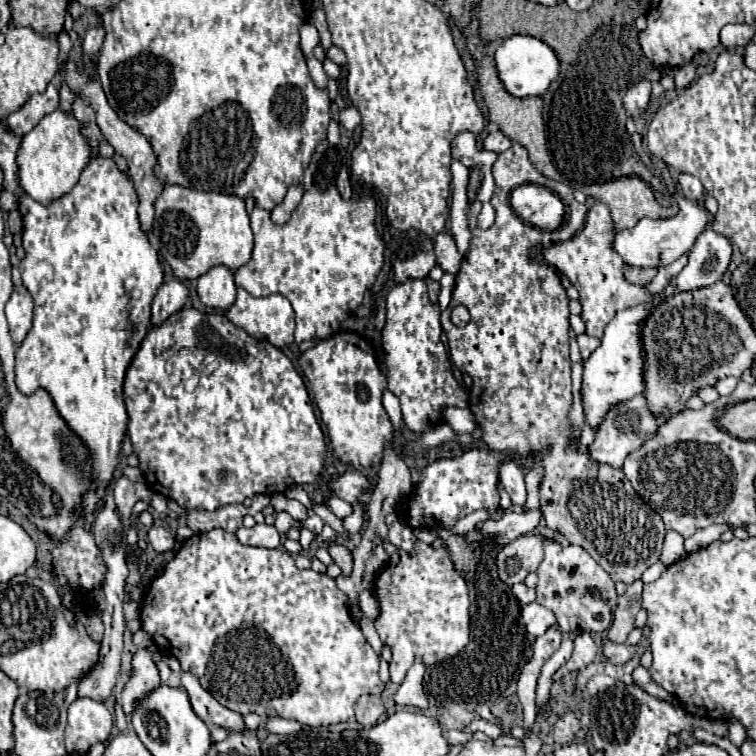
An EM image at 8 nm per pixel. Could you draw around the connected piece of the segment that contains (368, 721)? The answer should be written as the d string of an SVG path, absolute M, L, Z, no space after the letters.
M360 696L354 704L354 714L356 720L364 726L370 728L378 722L378 718L384 714L384 704L380 696Z

